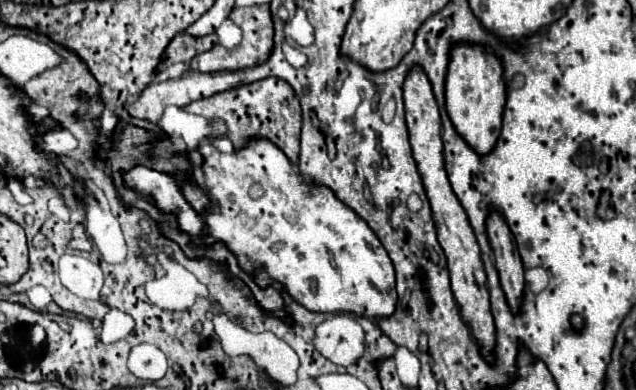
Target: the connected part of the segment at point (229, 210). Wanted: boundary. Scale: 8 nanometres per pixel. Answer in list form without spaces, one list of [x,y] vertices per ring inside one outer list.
[[[257,138],[257,140],[251,140],[247,144],[247,148],[235,152],[235,154],[221,154],[217,152],[213,146],[199,146],[199,152],[203,154],[205,158],[205,164],[203,164],[203,174],[205,174],[205,192],[211,196],[211,200],[217,204],[211,212],[205,212],[205,214],[197,214],[195,210],[191,210],[191,206],[185,202],[185,198],[181,196],[181,182],[189,180],[187,176],[167,176],[167,174],[161,174],[161,172],[153,172],[149,168],[143,168],[143,166],[137,166],[133,168],[131,172],[125,172],[125,184],[129,188],[135,188],[139,194],[149,194],[157,200],[157,206],[163,210],[163,212],[175,212],[177,218],[179,218],[179,226],[181,230],[185,230],[195,242],[203,242],[201,240],[201,232],[205,230],[205,244],[211,244],[215,240],[221,240],[225,242],[233,252],[235,256],[239,258],[239,264],[243,270],[247,272],[253,272],[255,270],[255,280],[261,288],[265,286],[271,286],[271,284],[281,284],[299,304],[303,304],[307,310],[311,312],[323,312],[323,314],[333,314],[333,312],[349,312],[349,314],[357,314],[357,316],[363,316],[363,318],[371,318],[371,320],[377,320],[377,318],[389,318],[393,312],[395,312],[395,306],[397,306],[397,290],[395,290],[395,270],[393,270],[393,264],[391,264],[391,258],[387,254],[387,250],[383,250],[383,244],[379,242],[379,238],[375,236],[375,232],[351,210],[347,208],[343,202],[339,202],[335,198],[335,194],[329,190],[329,188],[323,188],[323,186],[309,186],[301,176],[297,176],[297,168],[291,166],[291,162],[287,160],[287,156],[275,146],[271,144],[269,140],[265,138]]]

